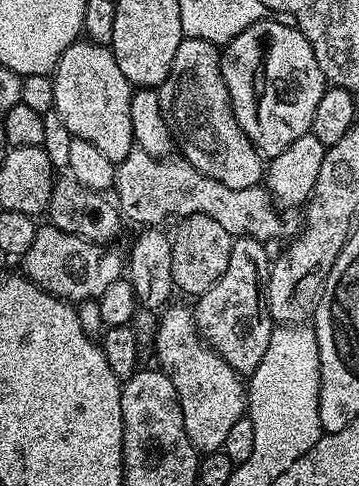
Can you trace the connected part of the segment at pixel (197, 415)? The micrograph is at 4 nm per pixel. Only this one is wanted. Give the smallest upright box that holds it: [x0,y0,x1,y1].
[152,305,248,454]

